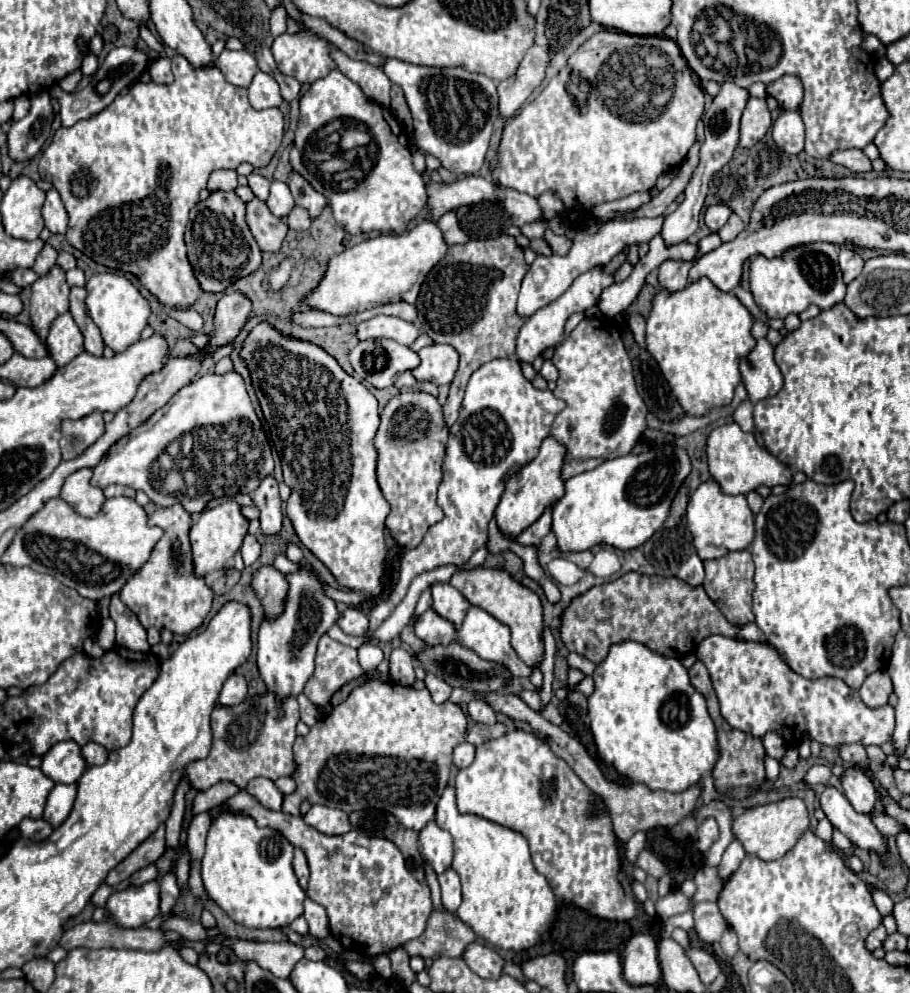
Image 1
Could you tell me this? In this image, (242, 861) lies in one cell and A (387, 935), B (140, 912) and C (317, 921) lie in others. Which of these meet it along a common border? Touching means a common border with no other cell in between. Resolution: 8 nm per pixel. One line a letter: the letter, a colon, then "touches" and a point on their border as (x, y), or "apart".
A: touches (261, 827)
B: apart
C: touches (303, 906)

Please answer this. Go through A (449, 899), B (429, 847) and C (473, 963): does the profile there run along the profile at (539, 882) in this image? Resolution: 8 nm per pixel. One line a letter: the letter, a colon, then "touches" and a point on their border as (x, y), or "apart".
A: touches (460, 887)
B: touches (451, 837)
C: touches (488, 944)

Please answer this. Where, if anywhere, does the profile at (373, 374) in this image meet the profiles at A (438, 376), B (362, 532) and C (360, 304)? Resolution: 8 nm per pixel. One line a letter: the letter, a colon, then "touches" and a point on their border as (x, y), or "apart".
A: touches (419, 362)
B: touches (359, 378)
C: apart

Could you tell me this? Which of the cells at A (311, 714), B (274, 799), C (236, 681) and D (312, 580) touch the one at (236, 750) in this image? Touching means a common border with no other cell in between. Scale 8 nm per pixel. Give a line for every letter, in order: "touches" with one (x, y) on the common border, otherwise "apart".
A: touches (298, 708)
B: touches (258, 777)
C: touches (232, 706)
D: touches (282, 705)

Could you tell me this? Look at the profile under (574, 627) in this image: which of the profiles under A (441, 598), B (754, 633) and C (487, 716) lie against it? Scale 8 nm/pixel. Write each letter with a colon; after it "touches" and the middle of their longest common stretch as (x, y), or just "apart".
A: apart
B: touches (740, 635)
C: apart

